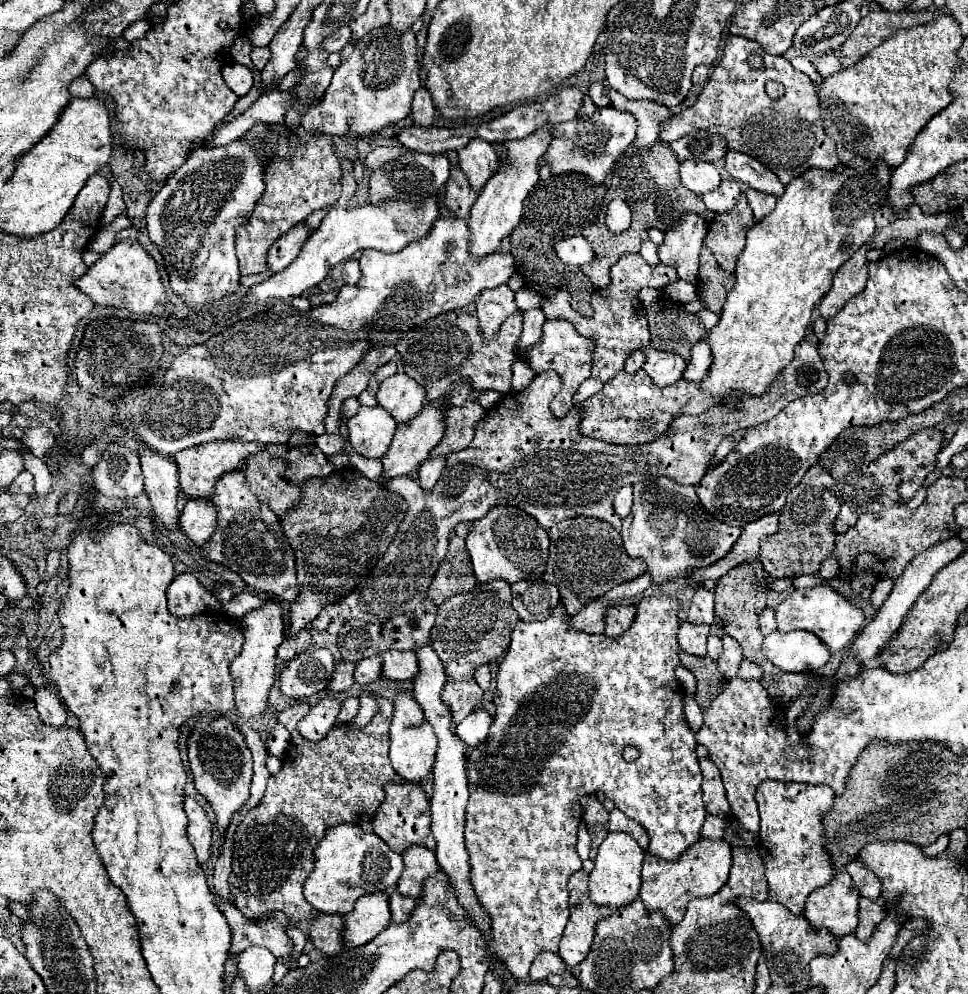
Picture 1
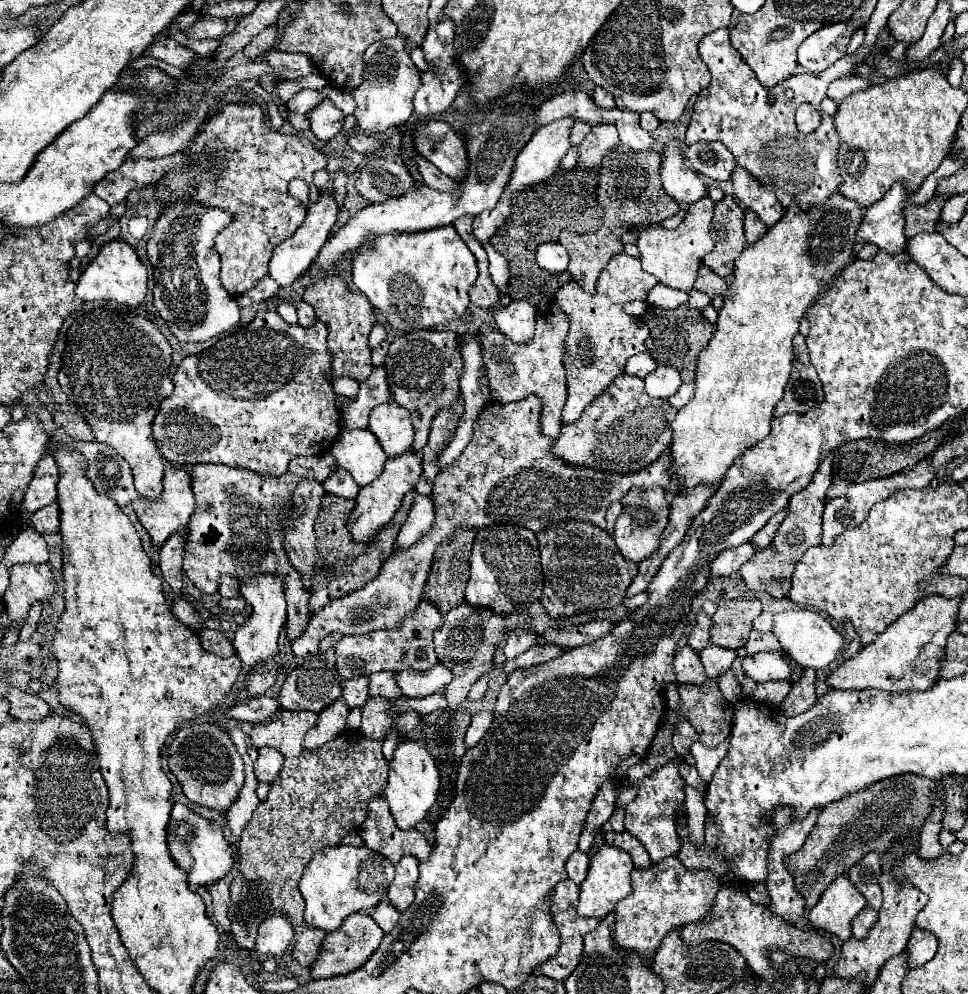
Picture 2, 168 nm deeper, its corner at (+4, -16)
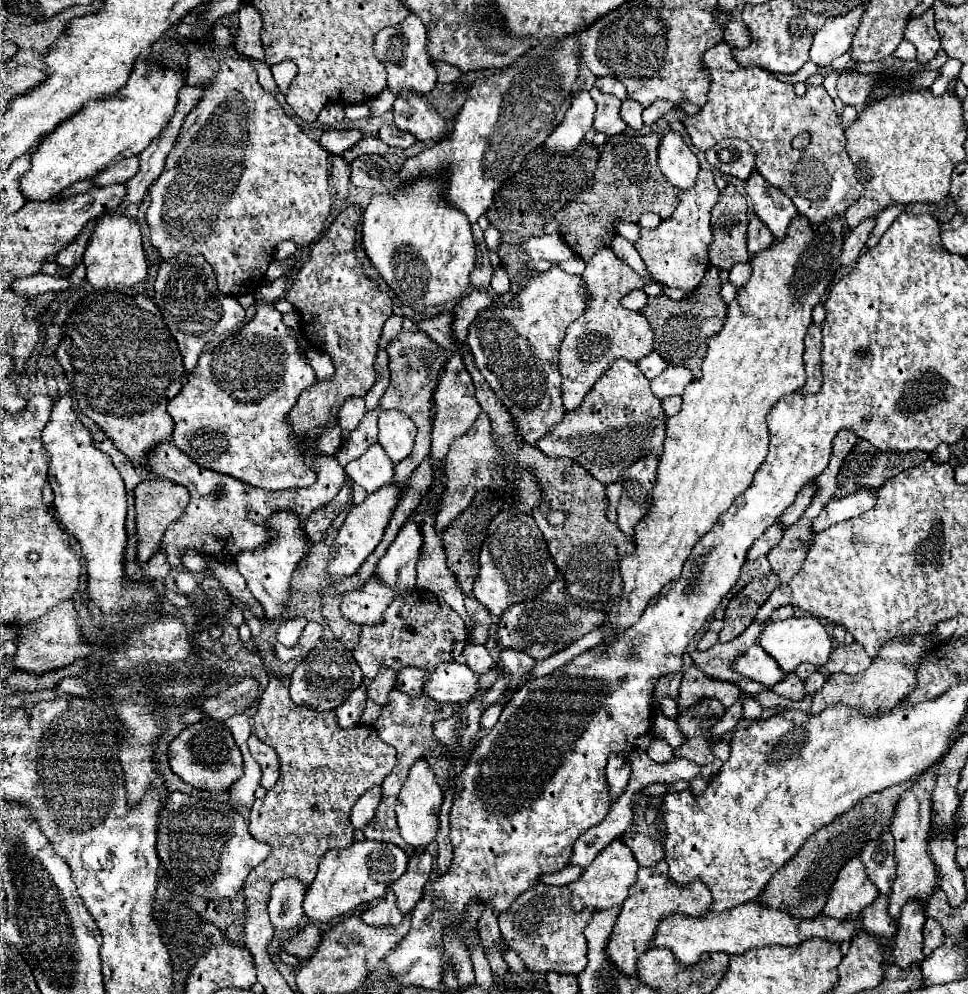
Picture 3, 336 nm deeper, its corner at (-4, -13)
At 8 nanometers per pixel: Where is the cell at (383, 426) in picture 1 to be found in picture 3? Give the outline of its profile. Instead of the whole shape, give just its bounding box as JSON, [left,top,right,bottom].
[345,443,393,495]

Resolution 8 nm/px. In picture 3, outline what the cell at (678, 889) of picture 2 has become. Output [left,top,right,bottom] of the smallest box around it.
[605,861,711,977]

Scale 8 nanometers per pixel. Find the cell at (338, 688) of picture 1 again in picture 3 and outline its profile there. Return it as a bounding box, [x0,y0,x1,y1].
[367,669,397,707]

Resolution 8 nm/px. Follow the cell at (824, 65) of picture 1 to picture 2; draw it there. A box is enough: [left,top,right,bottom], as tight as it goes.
[827,76,869,102]

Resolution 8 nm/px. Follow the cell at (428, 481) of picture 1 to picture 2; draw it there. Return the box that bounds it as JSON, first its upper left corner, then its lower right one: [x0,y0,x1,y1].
[395,494,433,550]

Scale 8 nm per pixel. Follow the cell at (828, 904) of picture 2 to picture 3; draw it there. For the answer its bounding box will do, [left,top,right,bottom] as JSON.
[823,857,879,919]

